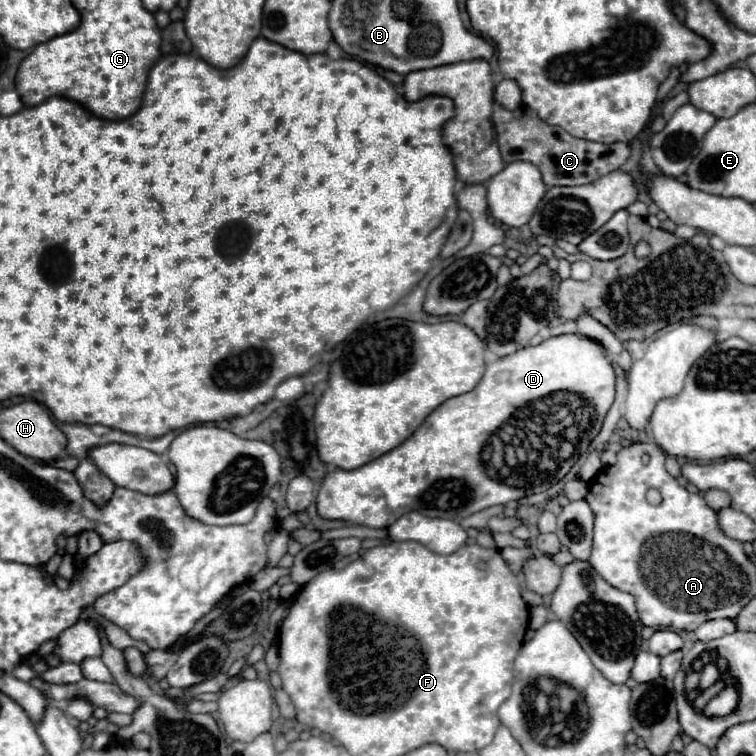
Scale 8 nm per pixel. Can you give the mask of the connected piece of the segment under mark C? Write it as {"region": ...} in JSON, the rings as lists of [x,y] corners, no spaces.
{"region":[[[494,103],[492,119],[494,119],[496,133],[498,133],[498,145],[500,145],[504,163],[512,163],[518,159],[536,163],[548,187],[592,183],[600,179],[600,175],[608,175],[610,171],[620,169],[630,157],[630,143],[618,141],[618,143],[604,145],[604,143],[592,143],[586,139],[576,139],[568,135],[568,131],[564,131],[562,127],[552,127],[544,123],[536,115],[536,111],[532,111],[526,105],[520,105],[518,111],[516,109],[510,111],[502,107],[500,103]]]}

